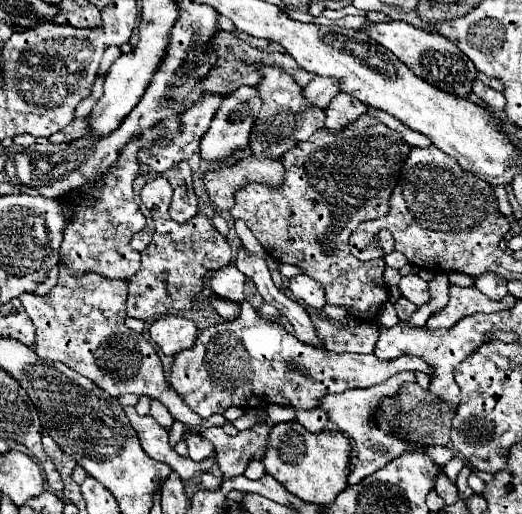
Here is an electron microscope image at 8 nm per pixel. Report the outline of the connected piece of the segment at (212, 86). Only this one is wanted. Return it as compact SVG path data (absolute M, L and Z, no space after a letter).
M218 31L218 35L214 35L214 39L210 41L210 47L212 47L212 51L216 53L218 61L216 61L216 65L210 69L210 73L204 77L204 93L206 93L206 91L226 91L226 95L228 95L228 93L232 93L234 89L238 89L240 85L258 85L258 83L260 83L260 79L258 79L260 75L258 75L258 71L254 71L254 67L250 67L250 65L244 63L246 59L252 59L252 63L258 63L258 61L260 61L260 63L280 65L286 73L290 73L290 75L296 79L296 83L298 83L300 87L306 87L308 81L314 77L314 73L308 73L308 71L300 69L298 63L296 63L288 53L264 53L264 51L252 47L250 43L246 43L244 39L240 39L236 33Z

